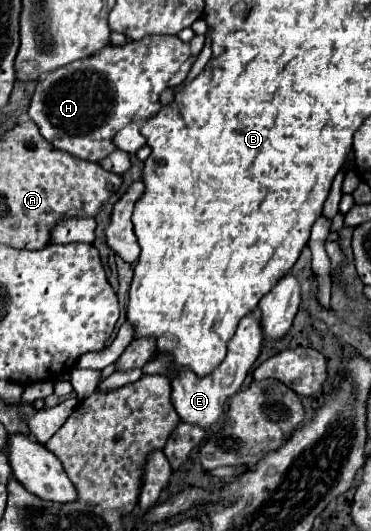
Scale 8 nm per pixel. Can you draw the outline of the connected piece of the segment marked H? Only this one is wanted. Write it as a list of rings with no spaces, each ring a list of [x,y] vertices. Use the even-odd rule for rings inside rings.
[[[150,36],[142,40],[130,40],[124,46],[106,46],[92,58],[82,58],[64,66],[62,70],[50,72],[44,80],[38,82],[32,96],[28,116],[38,124],[40,134],[52,142],[58,150],[70,152],[82,160],[100,162],[116,148],[114,136],[130,122],[152,118],[158,112],[158,96],[168,88],[168,80],[180,70],[180,66],[190,58],[190,46],[178,36]]]

